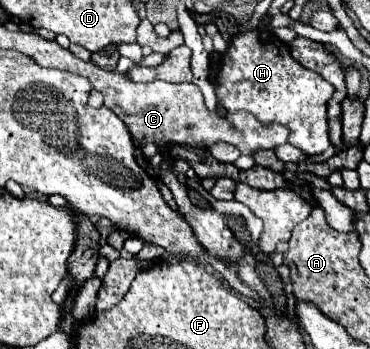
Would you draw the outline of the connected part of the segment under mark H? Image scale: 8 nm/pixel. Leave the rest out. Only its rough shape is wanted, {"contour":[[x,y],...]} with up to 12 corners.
{"contour":[[269,30],[237,34],[217,102],[329,146],[333,86]]}

